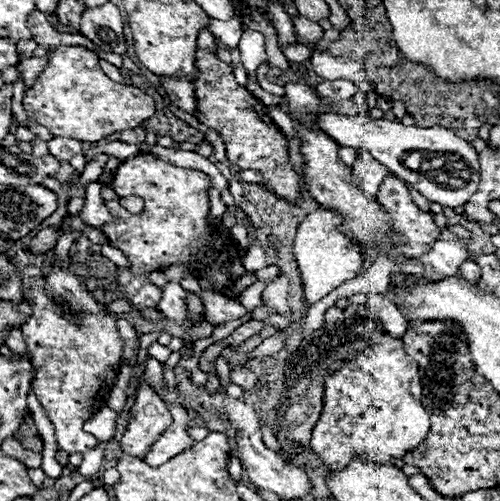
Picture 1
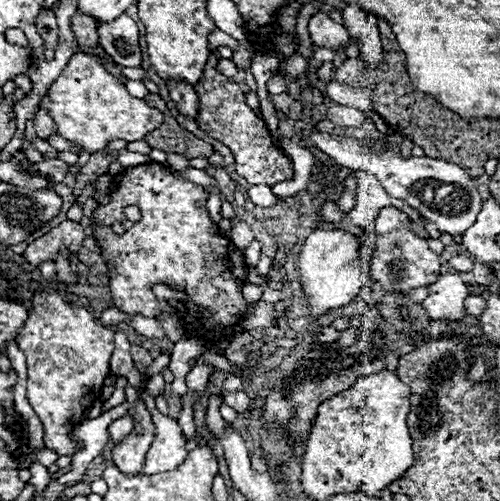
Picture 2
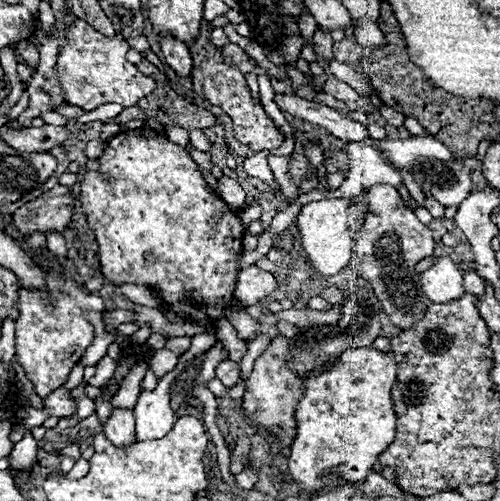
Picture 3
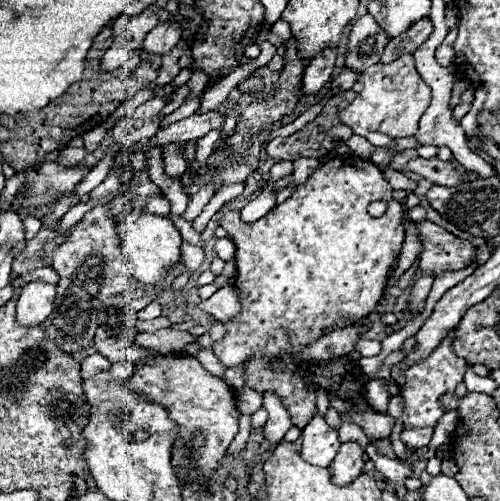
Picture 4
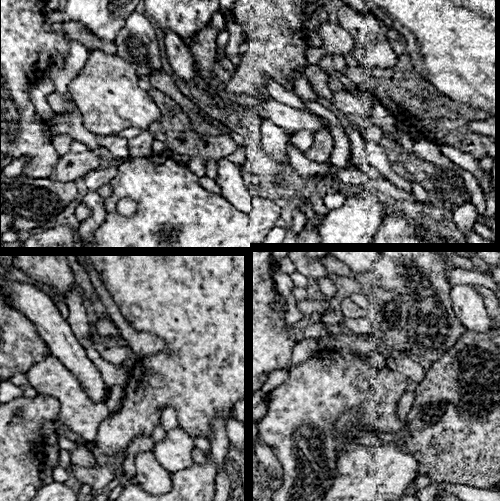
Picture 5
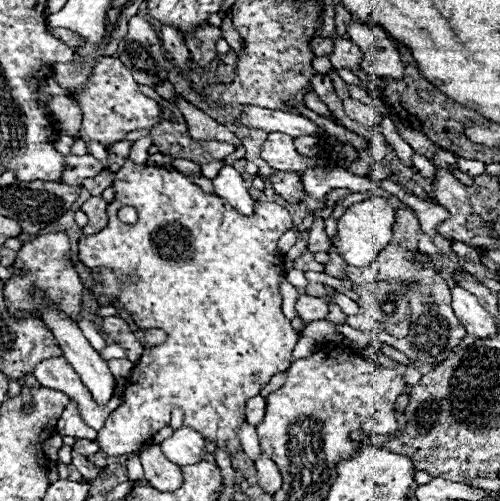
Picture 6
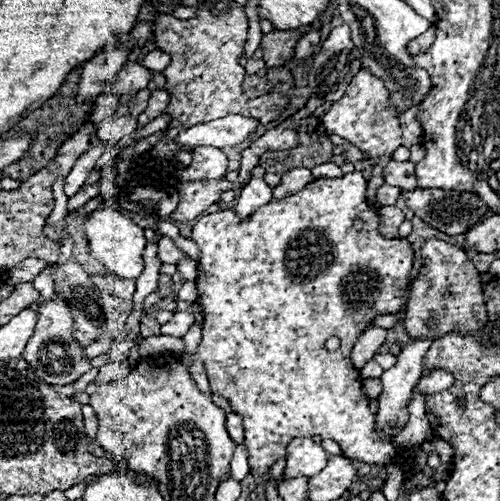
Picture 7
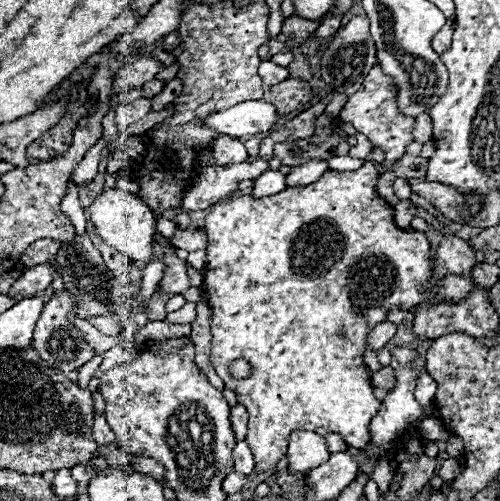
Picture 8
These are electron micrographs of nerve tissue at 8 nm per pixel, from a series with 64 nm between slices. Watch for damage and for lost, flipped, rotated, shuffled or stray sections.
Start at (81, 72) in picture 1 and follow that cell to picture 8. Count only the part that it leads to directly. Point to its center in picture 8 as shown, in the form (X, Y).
(372, 111)

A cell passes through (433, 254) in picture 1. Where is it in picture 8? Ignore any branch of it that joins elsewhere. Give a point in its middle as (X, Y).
(14, 328)

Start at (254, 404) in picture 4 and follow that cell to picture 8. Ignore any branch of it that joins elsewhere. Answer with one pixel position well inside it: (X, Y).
(238, 415)

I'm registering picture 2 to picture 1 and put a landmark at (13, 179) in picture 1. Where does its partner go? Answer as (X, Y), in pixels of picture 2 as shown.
(16, 182)

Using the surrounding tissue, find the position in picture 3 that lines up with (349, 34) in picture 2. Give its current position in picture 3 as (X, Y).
(347, 6)

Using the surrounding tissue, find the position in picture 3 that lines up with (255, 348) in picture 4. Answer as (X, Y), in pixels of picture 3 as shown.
(224, 324)

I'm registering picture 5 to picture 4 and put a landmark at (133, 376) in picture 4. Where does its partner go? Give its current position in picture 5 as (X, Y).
(369, 377)

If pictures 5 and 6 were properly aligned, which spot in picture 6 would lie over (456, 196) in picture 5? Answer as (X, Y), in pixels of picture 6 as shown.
(462, 204)

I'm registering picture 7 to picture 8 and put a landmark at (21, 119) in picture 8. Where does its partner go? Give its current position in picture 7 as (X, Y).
(5, 138)

